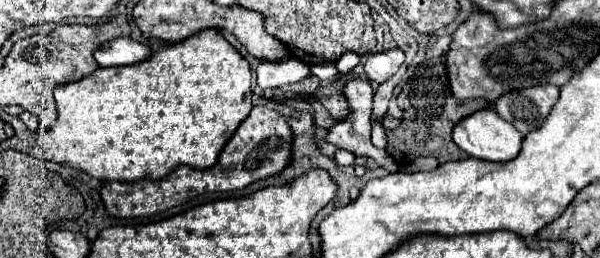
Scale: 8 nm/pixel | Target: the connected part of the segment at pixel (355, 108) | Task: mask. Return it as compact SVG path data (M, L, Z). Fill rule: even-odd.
M349 77L341 91L343 91L343 97L347 99L347 103L349 103L349 113L343 117L342 121L339 121L339 123L329 129L324 141L337 145L337 147L341 147L345 151L351 151L353 155L367 155L379 167L385 167L391 173L397 171L399 167L397 167L395 159L387 151L377 149L377 147L371 145L371 109L373 109L373 93L375 93L371 83L365 77Z

